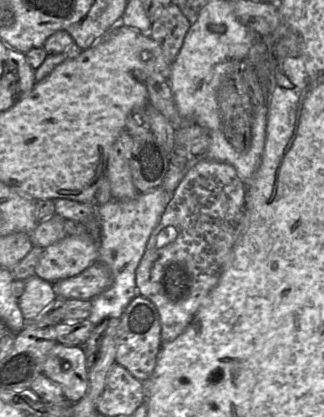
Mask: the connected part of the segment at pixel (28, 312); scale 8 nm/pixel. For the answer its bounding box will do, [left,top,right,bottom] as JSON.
[18,275,56,322]

